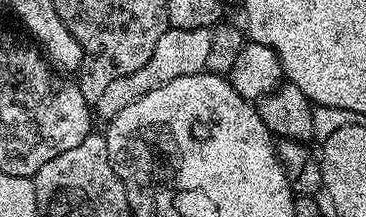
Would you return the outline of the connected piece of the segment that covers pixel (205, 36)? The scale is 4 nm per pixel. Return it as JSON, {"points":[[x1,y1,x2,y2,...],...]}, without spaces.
{"points":[[170,27,159,37,159,45,155,45,155,53,147,60,147,65,143,69,135,69,135,73,127,73,127,77,118,77,111,85,107,85,106,91,99,96,99,101,95,105,95,111,102,115,105,121,113,119,127,105,132,105,134,101,139,101,151,89,159,89,167,85,167,81,175,81,175,77,191,77,199,75,205,71,207,56,211,50,212,30,208,27,203,29,179,29]]}

